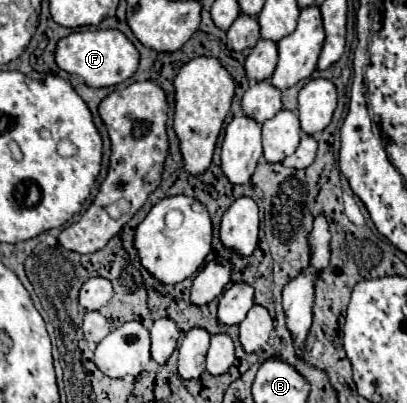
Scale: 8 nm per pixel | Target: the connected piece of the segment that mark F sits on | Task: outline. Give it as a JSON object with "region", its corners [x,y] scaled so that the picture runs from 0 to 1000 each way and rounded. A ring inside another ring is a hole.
{"region":[[[287,72],[184,77],[140,107],[135,156],[155,176],[194,186],[214,216],[283,216],[332,181],[342,132]]]}

